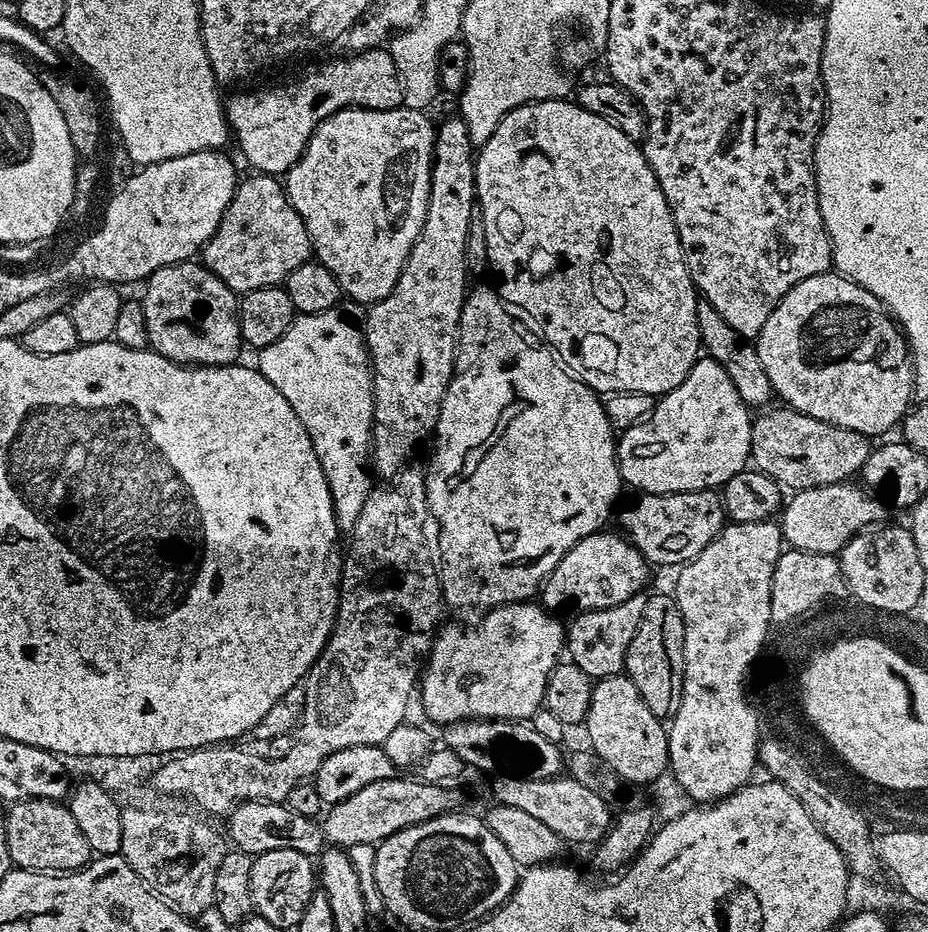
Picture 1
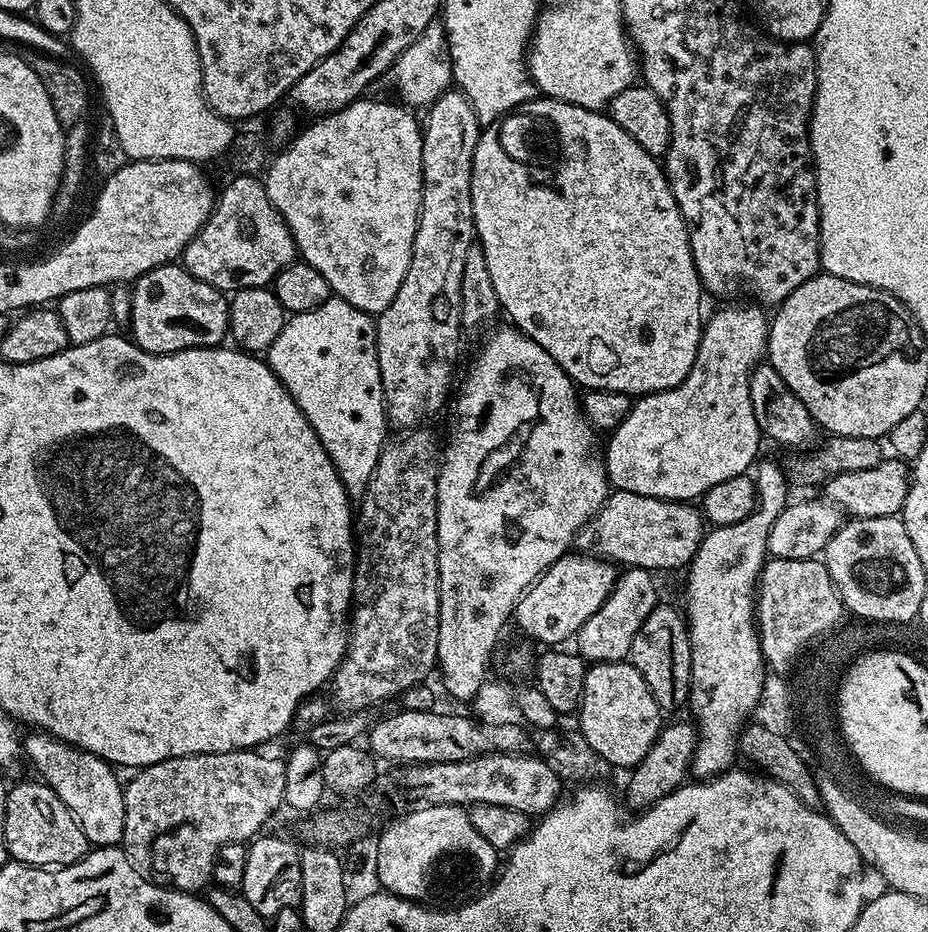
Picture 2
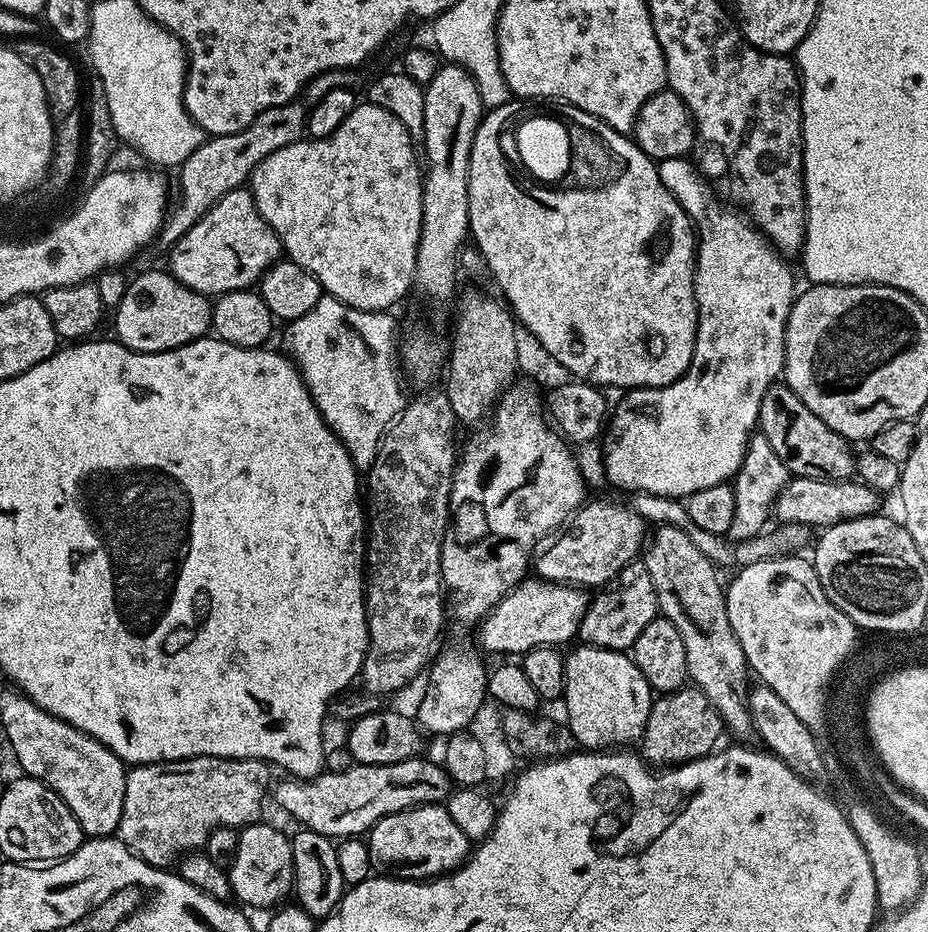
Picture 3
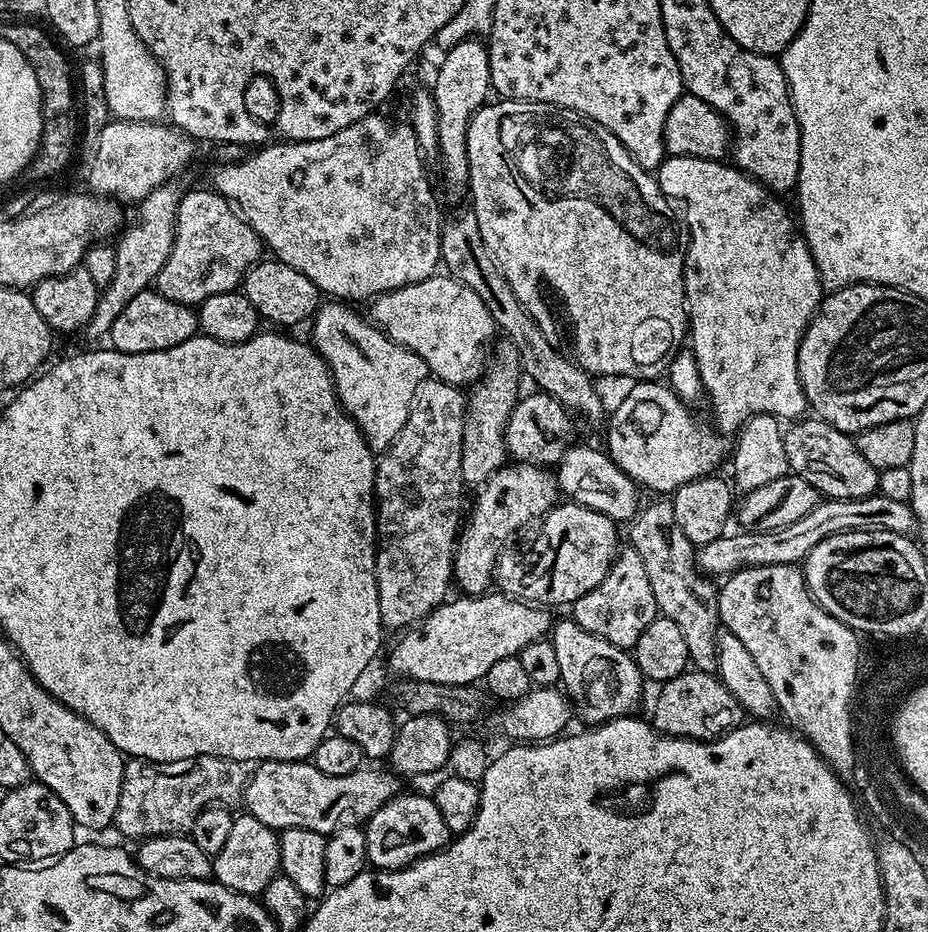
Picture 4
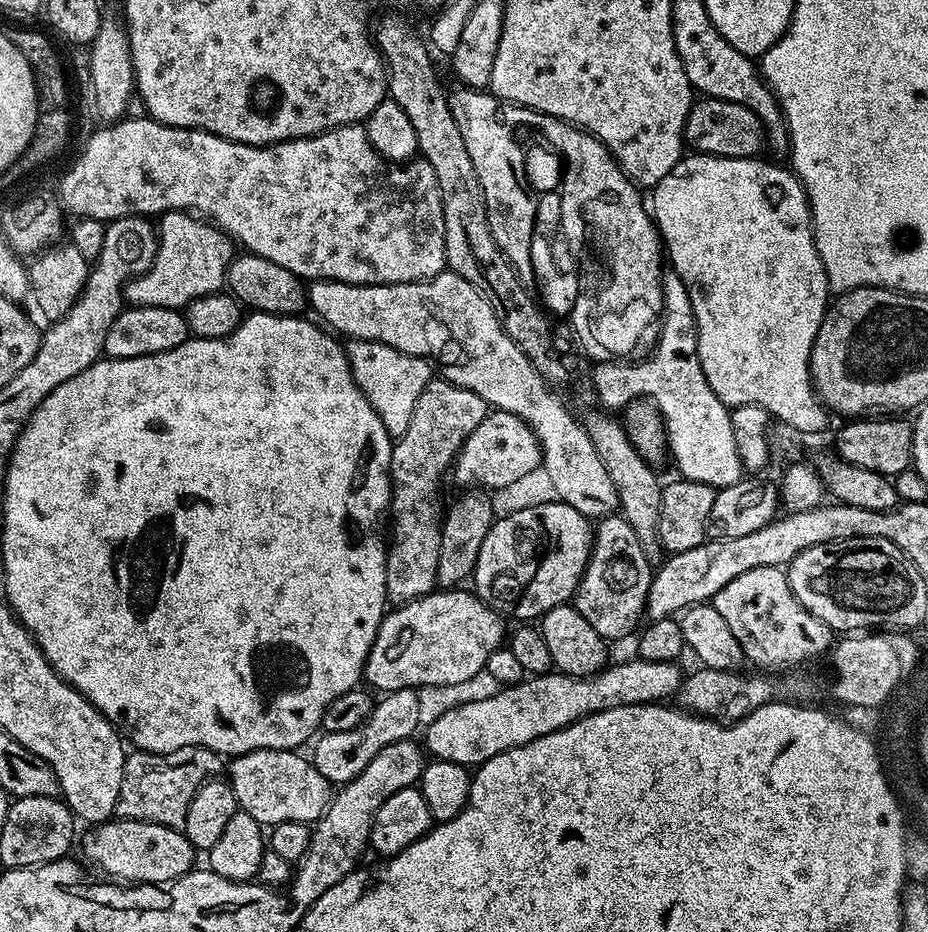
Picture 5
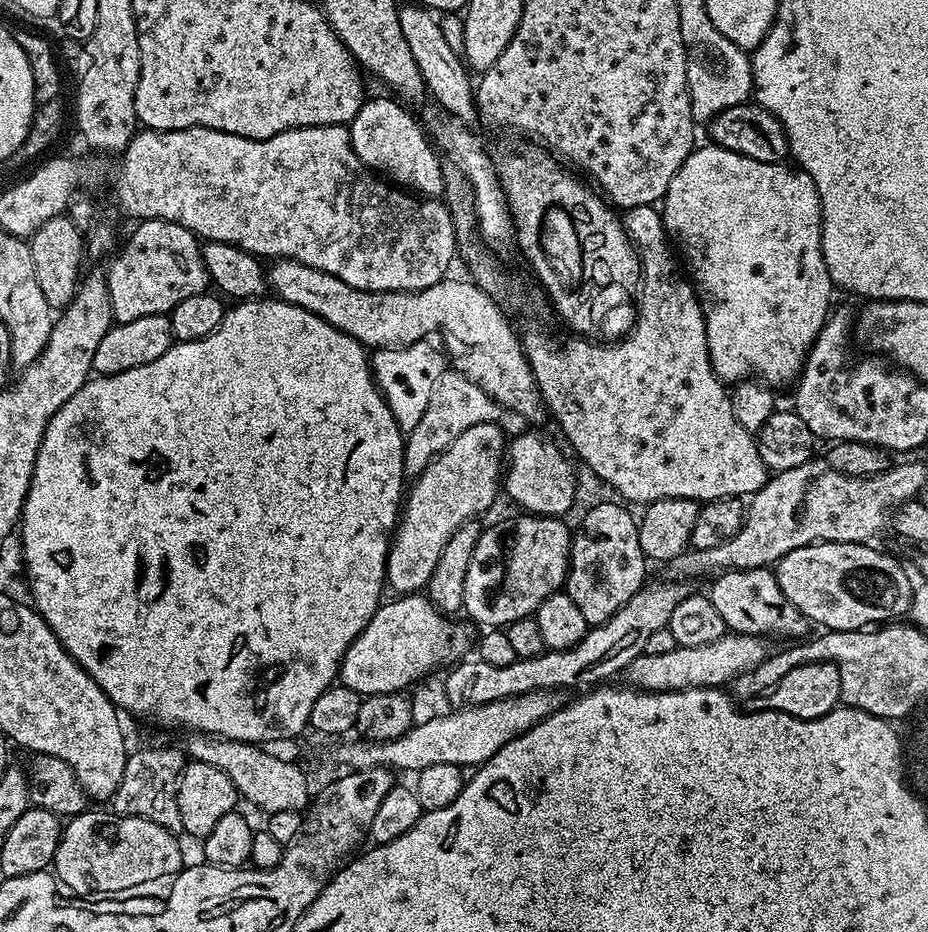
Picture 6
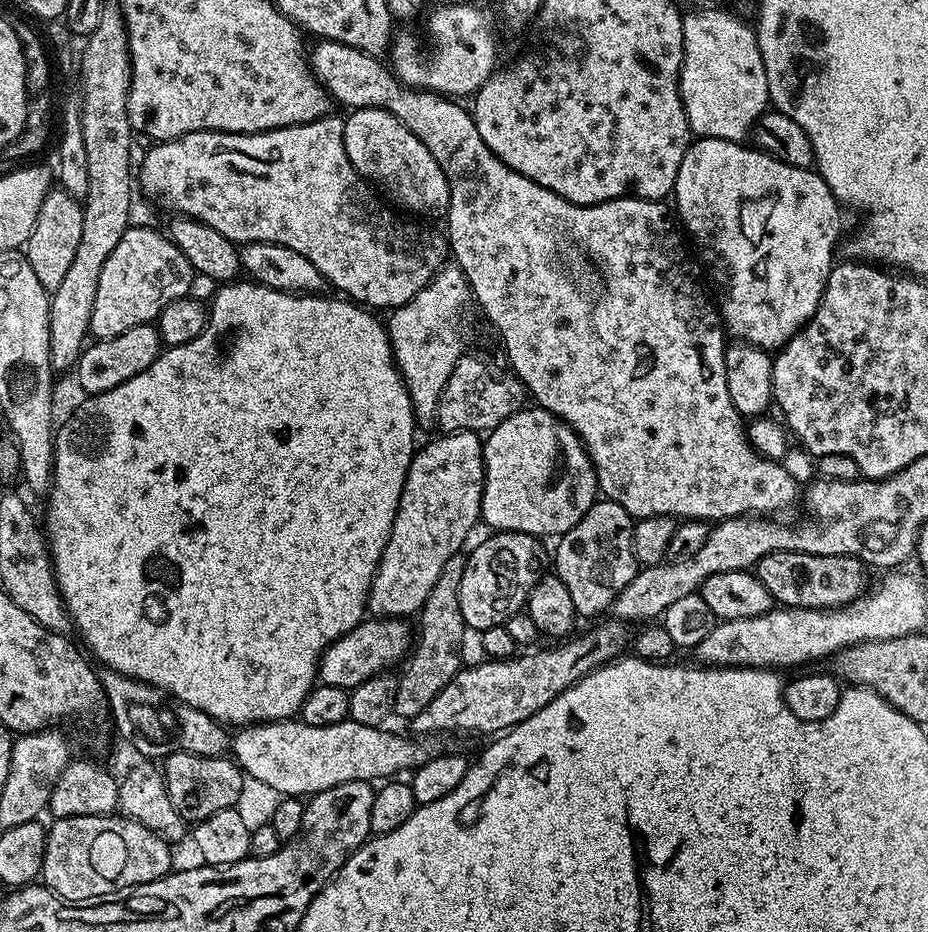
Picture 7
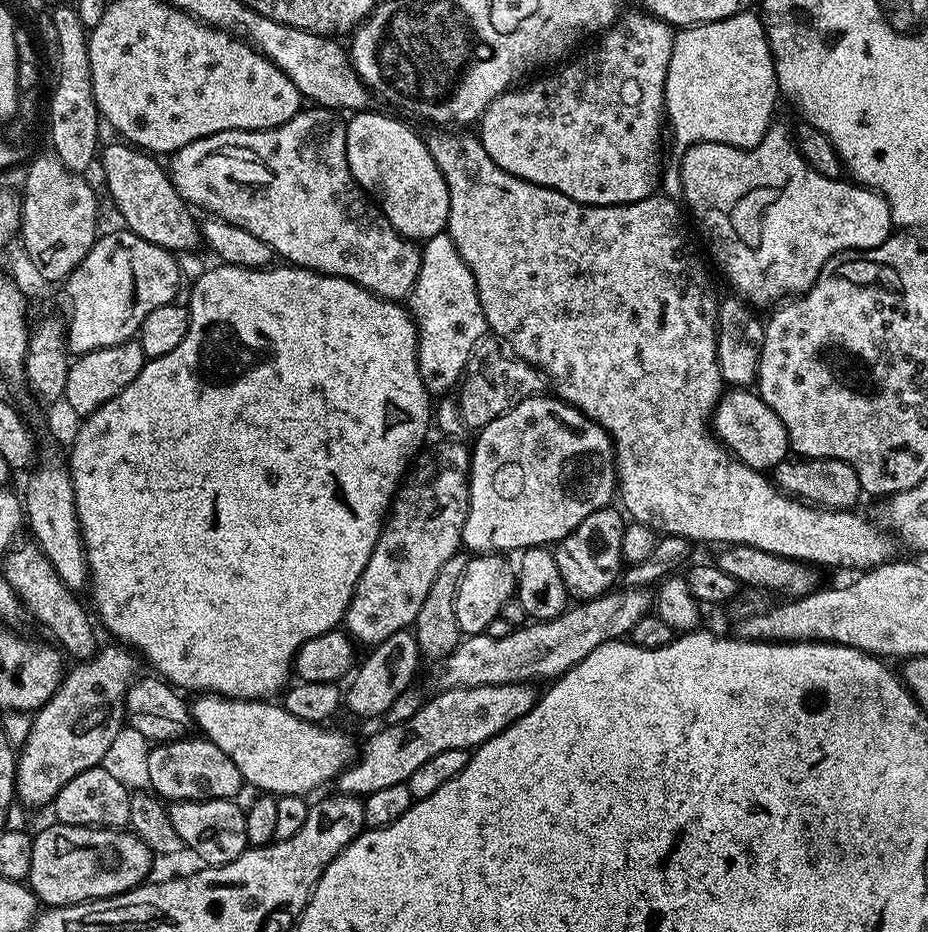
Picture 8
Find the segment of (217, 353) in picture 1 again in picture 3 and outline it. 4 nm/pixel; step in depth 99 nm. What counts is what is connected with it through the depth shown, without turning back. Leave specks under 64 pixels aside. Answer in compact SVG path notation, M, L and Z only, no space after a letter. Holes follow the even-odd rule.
M152 268L149 272L140 272L135 277L134 275L128 281L128 289L126 294L122 294L122 302L114 310L114 316L116 316L116 333L114 333L115 339L119 343L124 344L131 352L169 352L172 348L181 348L183 344L189 344L195 340L203 340L209 335L212 327L212 306L213 301L207 296L203 296L201 292L195 292L190 290L186 286L182 286L182 282L178 282L173 278L171 271L163 270L159 272L158 269Z

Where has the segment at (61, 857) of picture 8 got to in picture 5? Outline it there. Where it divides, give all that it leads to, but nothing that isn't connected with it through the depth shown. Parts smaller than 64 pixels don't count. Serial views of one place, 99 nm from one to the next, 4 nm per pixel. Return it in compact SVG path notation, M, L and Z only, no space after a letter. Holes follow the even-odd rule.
M113 818L88 830L84 836L84 856L113 881L167 886L193 871L198 849L184 837L181 829L145 820Z

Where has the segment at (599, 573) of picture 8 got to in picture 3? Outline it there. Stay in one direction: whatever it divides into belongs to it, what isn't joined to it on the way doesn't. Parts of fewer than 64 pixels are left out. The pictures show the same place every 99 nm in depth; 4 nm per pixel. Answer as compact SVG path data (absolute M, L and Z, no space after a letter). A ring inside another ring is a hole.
M633 562L625 566L613 580L609 580L589 599L586 614L580 620L578 636L585 644L609 648L615 652L628 652L638 638L638 634L642 634L642 630L646 630L646 626L650 626L650 622L657 619L657 616L656 595L654 582L650 582L650 570L646 570L643 562Z

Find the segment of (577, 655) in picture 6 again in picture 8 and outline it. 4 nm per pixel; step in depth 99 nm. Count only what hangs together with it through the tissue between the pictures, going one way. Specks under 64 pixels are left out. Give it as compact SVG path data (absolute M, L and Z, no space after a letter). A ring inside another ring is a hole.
M531 683L483 684L473 688L445 688L435 693L433 700L425 699L418 714L401 724L385 726L380 733L367 737L358 758L336 777L335 791L345 796L363 798L374 790L403 784L422 766L422 762L442 754L442 750L467 748L475 750L491 736L497 736L516 720L521 720L536 705L538 692Z

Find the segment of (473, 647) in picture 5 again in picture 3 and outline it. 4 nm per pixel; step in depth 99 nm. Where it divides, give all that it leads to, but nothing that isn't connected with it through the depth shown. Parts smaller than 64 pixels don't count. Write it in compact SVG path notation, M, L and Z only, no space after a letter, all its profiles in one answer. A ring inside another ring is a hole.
M525 578L500 599L498 606L492 608L489 616L484 617L478 628L481 644L479 647L485 653L488 651L523 654L535 648L564 646L567 640L573 639L572 641L575 641L577 639L580 631L580 620L586 614L589 599L589 593L583 588L577 588L575 584L552 584L549 580Z

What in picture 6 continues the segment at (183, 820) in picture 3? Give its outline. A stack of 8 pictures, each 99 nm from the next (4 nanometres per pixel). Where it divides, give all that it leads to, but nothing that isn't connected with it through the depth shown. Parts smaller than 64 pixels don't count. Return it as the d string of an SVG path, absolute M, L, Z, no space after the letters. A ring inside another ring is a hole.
M179 747L176 748L144 748L141 752L133 751L126 762L122 782L118 782L118 790L112 795L111 811L117 816L146 818L167 828L169 832L179 833L182 818L178 814L176 791L180 785L180 775L184 772L186 756Z

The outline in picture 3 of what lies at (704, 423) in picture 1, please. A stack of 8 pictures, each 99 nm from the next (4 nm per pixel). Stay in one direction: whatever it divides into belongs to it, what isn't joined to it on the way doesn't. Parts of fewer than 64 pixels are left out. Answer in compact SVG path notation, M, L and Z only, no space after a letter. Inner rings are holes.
M679 156L669 160L659 161L660 177L676 197L677 202L684 207L684 213L691 218L695 231L698 233L696 245L696 277L694 278L694 294L696 295L696 345L692 355L692 364L680 379L668 384L665 388L634 388L610 416L610 423L606 428L604 440L604 472L610 483L618 488L626 488L630 494L644 493L646 495L671 496L687 498L698 490L706 490L706 486L718 486L729 483L735 477L737 470L742 466L742 458L748 449L748 442L758 428L762 398L769 388L781 379L784 370L784 339L786 338L786 322L790 318L792 304L798 295L796 276L787 259L777 252L764 233L752 223L751 219L739 207L725 206L718 199L713 185L700 174L700 169L691 159Z

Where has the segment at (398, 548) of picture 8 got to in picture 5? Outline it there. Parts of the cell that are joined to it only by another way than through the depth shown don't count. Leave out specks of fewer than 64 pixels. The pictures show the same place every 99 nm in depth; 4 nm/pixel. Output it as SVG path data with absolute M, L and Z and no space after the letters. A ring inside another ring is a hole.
M489 411L482 422L466 438L450 469L450 480L460 490L492 490L488 488L508 488L519 480L524 480L542 464L540 444L532 432L532 427L522 418L509 412Z

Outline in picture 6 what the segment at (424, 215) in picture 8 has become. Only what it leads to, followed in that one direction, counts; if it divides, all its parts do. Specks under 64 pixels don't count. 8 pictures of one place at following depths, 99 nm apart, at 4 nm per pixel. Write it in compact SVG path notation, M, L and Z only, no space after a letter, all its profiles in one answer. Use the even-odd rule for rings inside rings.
M391 95L388 96L376 96L373 100L372 97L365 99L363 106L360 107L358 114L353 118L350 125L352 149L358 154L358 158L367 168L372 169L373 172L379 174L381 177L387 178L393 185L399 186L401 189L413 194L419 194L424 198L443 197L444 170L441 157L438 155L433 141L426 135L421 121L419 124L404 109L407 107L399 99L393 98Z

